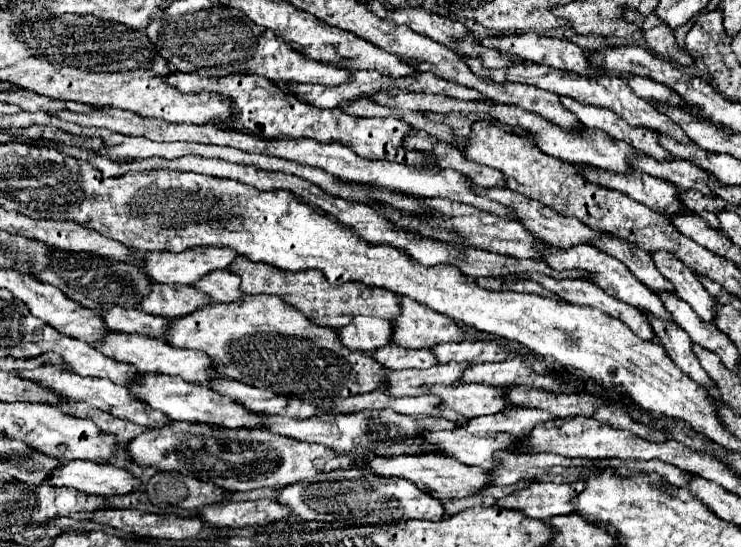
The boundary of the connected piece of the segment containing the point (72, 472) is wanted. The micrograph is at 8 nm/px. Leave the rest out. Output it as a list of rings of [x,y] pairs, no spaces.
[[[93,461],[65,463],[49,477],[49,485],[71,487],[81,493],[101,495],[101,497],[127,495],[141,489],[141,481],[129,471]]]

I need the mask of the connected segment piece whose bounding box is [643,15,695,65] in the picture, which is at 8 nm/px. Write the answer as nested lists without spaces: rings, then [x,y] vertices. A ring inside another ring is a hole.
[[[649,15],[645,19],[643,35],[645,35],[647,45],[657,55],[661,55],[665,59],[673,59],[673,63],[679,63],[679,65],[693,65],[695,63],[695,59],[687,51],[679,49],[675,35],[673,35],[673,29],[669,29],[665,25],[665,21],[657,19],[657,15]]]

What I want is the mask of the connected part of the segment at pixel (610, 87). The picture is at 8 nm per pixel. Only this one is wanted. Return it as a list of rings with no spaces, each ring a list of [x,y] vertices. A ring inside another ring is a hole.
[[[465,55],[461,57],[469,69],[475,73],[475,75],[481,75],[481,77],[487,77],[487,79],[493,79],[497,83],[505,83],[505,81],[515,81],[515,83],[525,83],[525,85],[535,85],[539,89],[547,89],[547,91],[553,91],[557,95],[567,95],[571,99],[577,99],[581,103],[587,103],[587,105],[597,105],[597,107],[607,107],[607,109],[613,109],[617,115],[621,115],[629,125],[639,125],[639,127],[647,127],[647,129],[653,129],[657,133],[665,133],[673,139],[677,139],[679,143],[691,143],[687,135],[683,135],[683,129],[673,123],[673,121],[665,121],[665,115],[659,113],[649,101],[633,95],[633,91],[629,91],[627,83],[623,79],[589,79],[585,75],[577,75],[577,73],[569,73],[569,71],[559,71],[559,69],[553,69],[553,67],[547,67],[547,65],[537,65],[537,63],[513,63],[513,67],[507,67],[505,71],[489,71],[481,59],[465,59]]]

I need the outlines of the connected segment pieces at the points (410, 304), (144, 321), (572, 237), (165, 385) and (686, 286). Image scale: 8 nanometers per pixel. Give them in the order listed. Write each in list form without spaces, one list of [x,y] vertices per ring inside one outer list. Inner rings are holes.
[[[401,297],[401,317],[395,321],[393,343],[407,349],[425,349],[435,347],[445,341],[465,341],[465,329],[433,309]]]
[[[113,307],[111,311],[105,311],[103,319],[111,331],[141,333],[147,337],[163,337],[169,327],[169,321],[165,321],[163,317],[155,317],[145,311],[123,309],[123,307]]]
[[[473,185],[473,191],[477,195],[483,195],[491,201],[497,201],[497,203],[509,207],[511,211],[517,211],[517,221],[521,221],[521,225],[525,225],[527,231],[533,231],[533,235],[541,235],[541,239],[545,239],[545,243],[549,243],[549,245],[553,243],[555,247],[573,247],[573,245],[579,245],[579,243],[589,243],[591,239],[595,239],[599,235],[597,231],[589,229],[587,225],[583,225],[575,217],[563,217],[563,215],[551,211],[549,207],[545,207],[537,201],[531,201],[531,199],[527,199],[527,197],[515,193],[515,191],[509,191],[509,189],[505,191],[501,187],[487,189],[487,187],[477,187],[477,185]]]
[[[141,375],[141,379],[137,379],[137,383],[131,385],[131,391],[141,397],[145,403],[149,403],[153,409],[163,411],[165,415],[169,415],[173,421],[191,421],[191,423],[207,423],[207,425],[217,425],[217,427],[227,427],[227,429],[259,429],[265,427],[265,421],[259,417],[259,413],[253,413],[245,407],[241,407],[241,403],[231,401],[225,395],[219,395],[217,391],[213,391],[207,385],[195,385],[195,383],[187,383],[179,377],[171,377],[171,375]]]
[[[651,251],[651,257],[653,257],[653,263],[657,263],[657,269],[661,271],[661,275],[665,275],[665,279],[669,279],[673,287],[677,287],[675,293],[683,301],[687,301],[703,321],[715,323],[715,317],[713,317],[715,301],[705,291],[705,287],[697,281],[695,273],[669,251]]]

